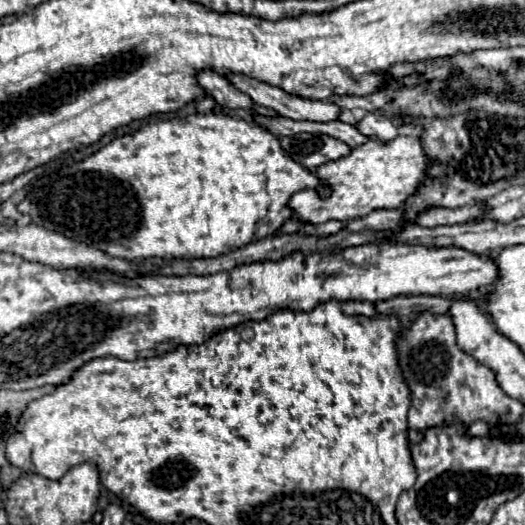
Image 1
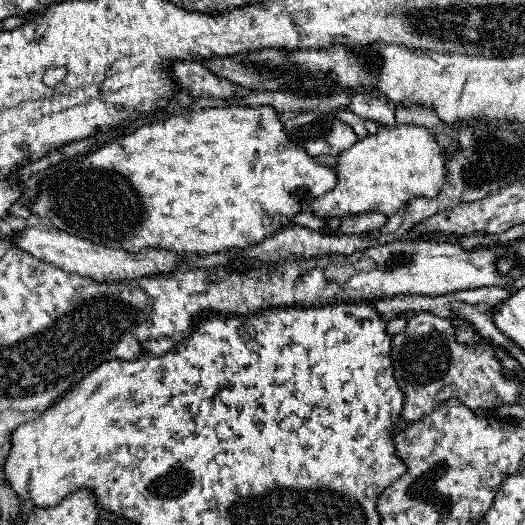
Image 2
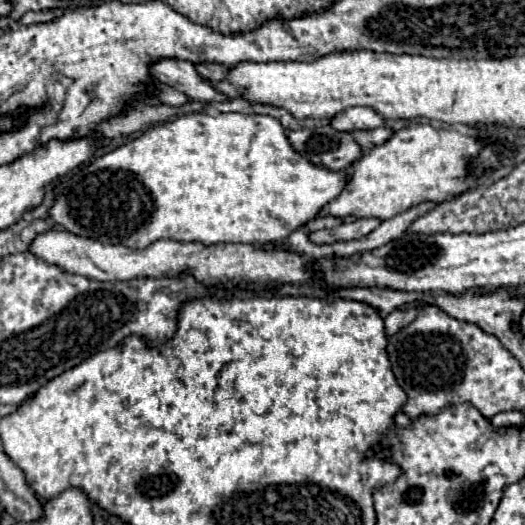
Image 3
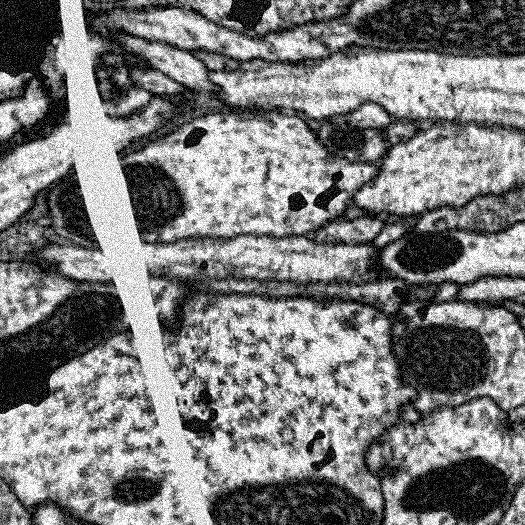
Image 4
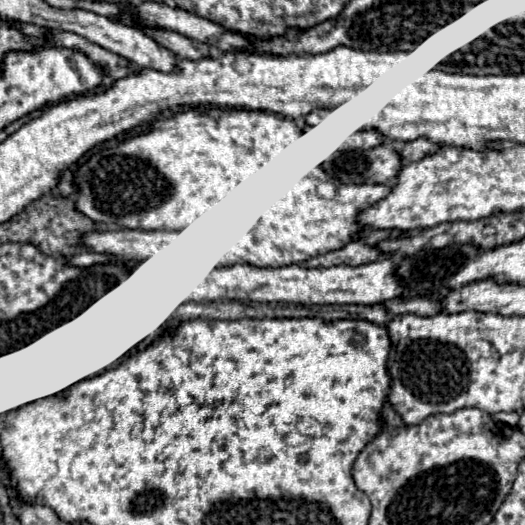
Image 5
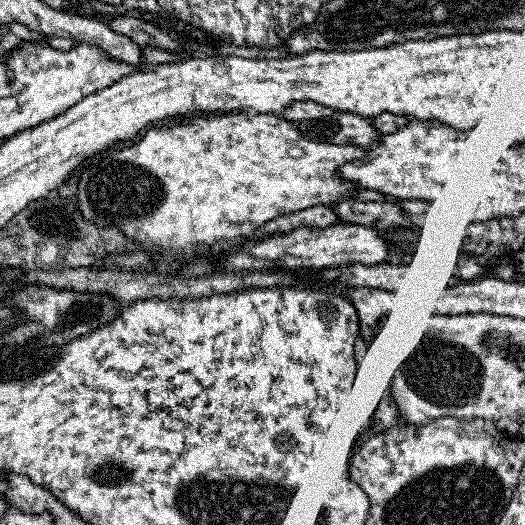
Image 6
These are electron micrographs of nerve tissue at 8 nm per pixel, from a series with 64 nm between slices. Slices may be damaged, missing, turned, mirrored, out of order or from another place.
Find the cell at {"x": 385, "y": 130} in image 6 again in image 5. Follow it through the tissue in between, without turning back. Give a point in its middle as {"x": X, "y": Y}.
{"x": 414, "y": 150}

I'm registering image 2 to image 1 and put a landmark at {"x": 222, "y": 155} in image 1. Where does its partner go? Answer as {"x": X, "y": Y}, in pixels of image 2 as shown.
{"x": 212, "y": 150}

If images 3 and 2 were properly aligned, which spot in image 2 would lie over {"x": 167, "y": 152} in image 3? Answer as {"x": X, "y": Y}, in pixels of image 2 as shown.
{"x": 162, "y": 154}

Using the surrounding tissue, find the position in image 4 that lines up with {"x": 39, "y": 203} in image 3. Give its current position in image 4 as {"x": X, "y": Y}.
{"x": 18, "y": 208}

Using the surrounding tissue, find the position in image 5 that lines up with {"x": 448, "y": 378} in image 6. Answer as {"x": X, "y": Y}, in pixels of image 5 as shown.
{"x": 437, "y": 375}

